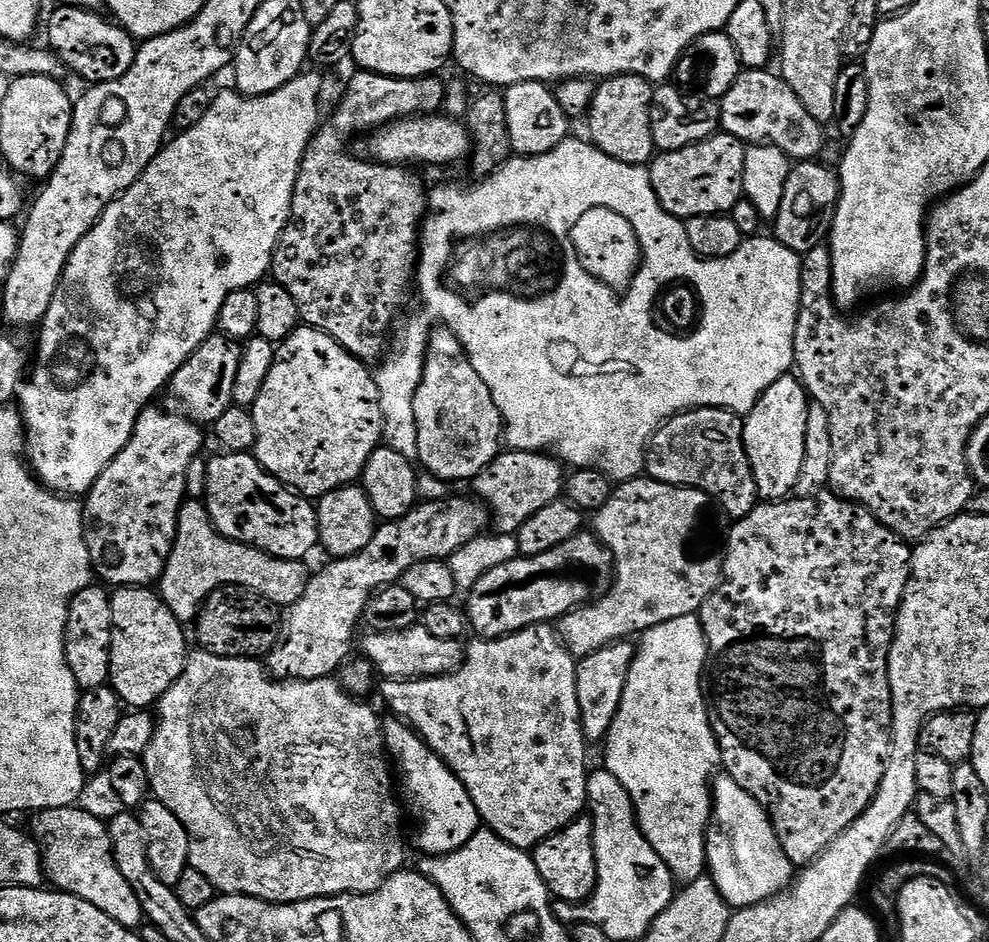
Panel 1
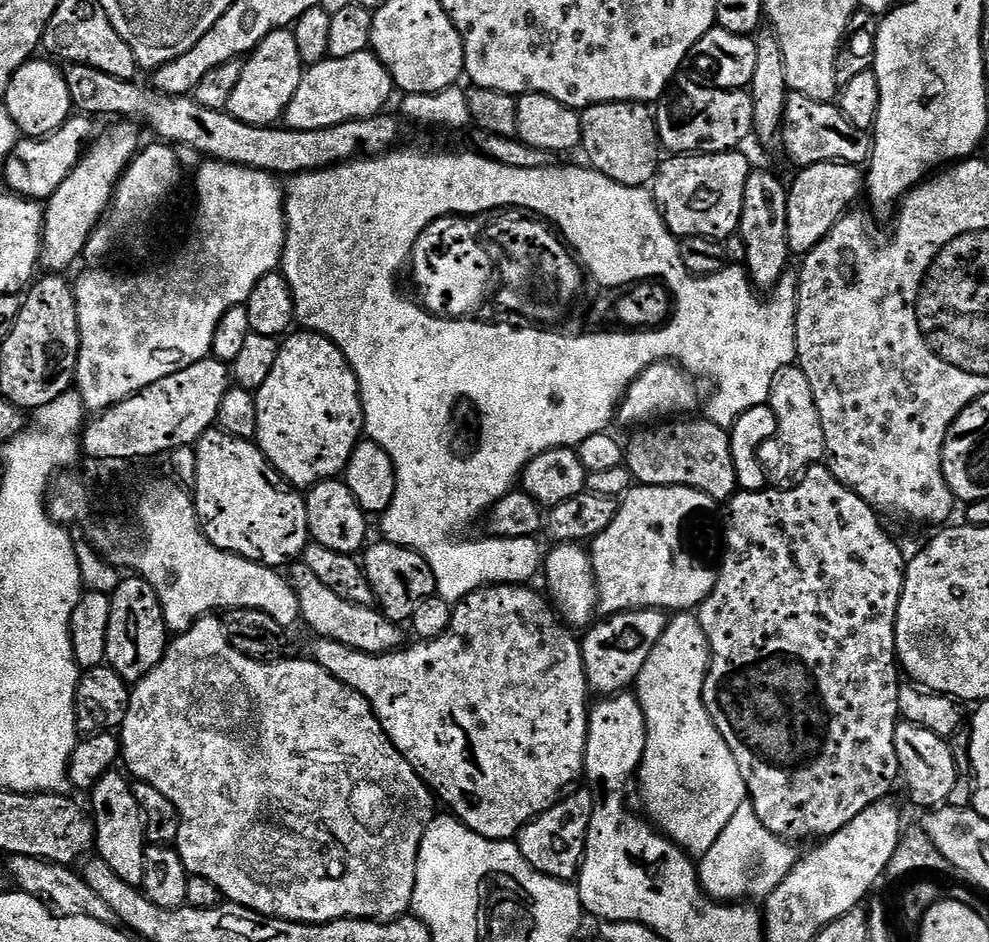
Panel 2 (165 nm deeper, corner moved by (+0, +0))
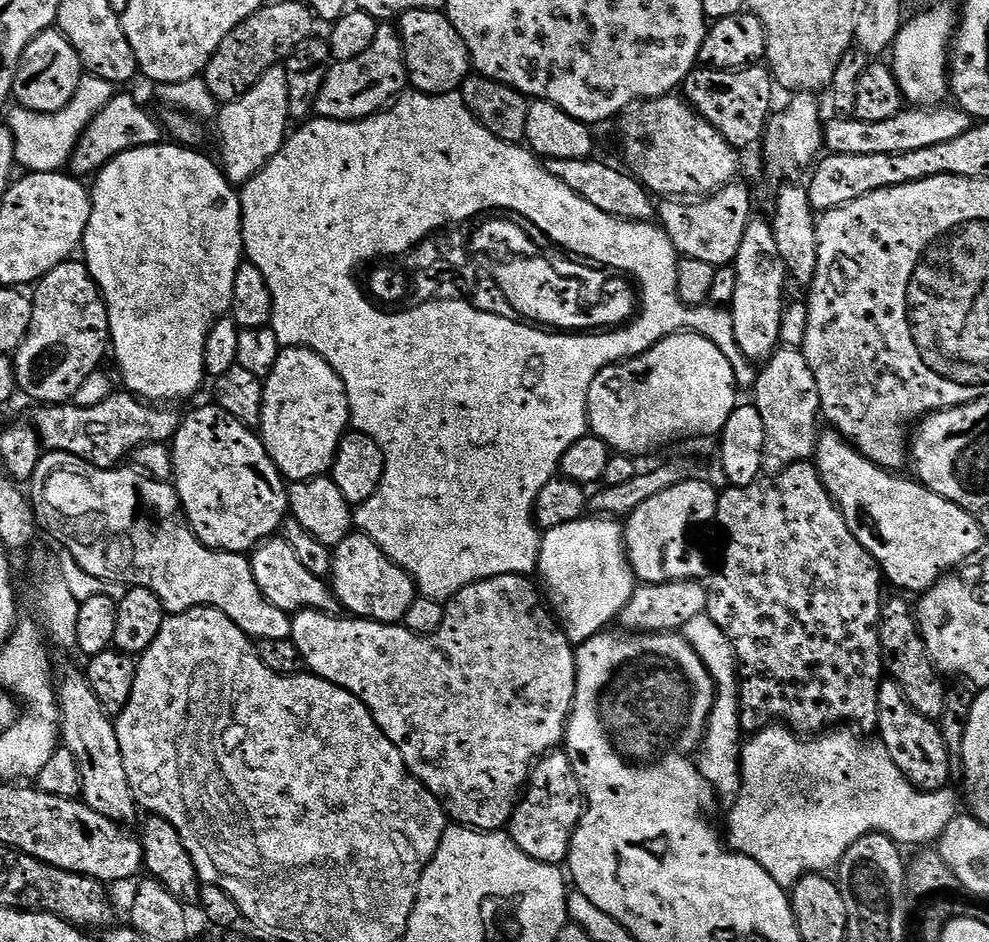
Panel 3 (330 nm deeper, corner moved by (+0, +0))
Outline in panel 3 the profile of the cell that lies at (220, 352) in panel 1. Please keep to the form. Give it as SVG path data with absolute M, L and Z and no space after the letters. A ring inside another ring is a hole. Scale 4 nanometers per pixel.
M127 390L113 391L102 402L79 408L74 402L37 407L34 427L49 452L69 452L95 468L115 468L144 444L168 444L180 428L181 413L145 402Z

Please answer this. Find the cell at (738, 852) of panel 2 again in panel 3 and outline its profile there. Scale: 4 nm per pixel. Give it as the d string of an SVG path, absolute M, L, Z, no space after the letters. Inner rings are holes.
M777 722L743 741L740 787L734 797L736 805L728 816L726 844L746 858L754 858L785 890L795 888L803 876L831 873L846 850L871 832L881 832L901 846L932 846L958 815L951 787L937 792L920 791L894 766L894 758L890 758L884 744L872 738L860 741L855 734L852 730L828 730L815 738L805 738Z

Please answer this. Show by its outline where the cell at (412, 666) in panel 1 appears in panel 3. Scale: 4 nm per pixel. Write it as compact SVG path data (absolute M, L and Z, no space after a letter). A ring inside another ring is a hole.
M269 538L263 544L256 545L251 553L252 569L254 570L254 580L258 582L258 588L278 610L295 614L304 612L307 608L315 612L330 612L333 614L341 611L336 595L331 590L327 579L310 574L298 562L298 557L294 555L294 550L282 538Z

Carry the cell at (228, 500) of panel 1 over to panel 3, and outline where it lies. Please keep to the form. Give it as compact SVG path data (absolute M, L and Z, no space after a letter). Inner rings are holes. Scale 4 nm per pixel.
M209 402L205 408L194 409L189 416L181 419L180 428L172 437L170 447L174 462L174 492L177 497L180 495L179 507L188 527L204 545L218 552L248 554L256 545L263 544L281 531L289 515L288 484L274 466L259 435L253 429L242 426L234 414L226 414L226 410L222 410L215 402Z

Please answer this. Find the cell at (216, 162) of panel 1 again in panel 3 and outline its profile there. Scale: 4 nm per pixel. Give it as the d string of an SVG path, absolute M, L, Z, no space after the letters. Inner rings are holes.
M384 22L374 34L374 43L366 54L358 54L353 60L333 63L326 74L322 94L318 94L315 115L320 118L343 118L365 120L389 107L395 97L405 91L408 71L404 65L404 47L400 41L400 30L395 23Z

